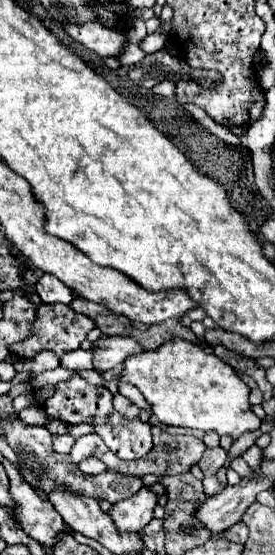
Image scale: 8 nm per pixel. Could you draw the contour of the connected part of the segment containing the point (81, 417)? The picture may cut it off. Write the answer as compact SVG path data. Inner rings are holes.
M73 375L67 381L57 383L55 393L49 399L45 399L45 403L41 407L51 419L59 419L59 421L65 421L69 425L79 425L79 423L93 425L95 433L99 437L103 437L105 445L121 459L141 459L141 457L145 457L153 449L149 423L141 423L139 419L123 417L121 413L117 413L113 409L111 399L113 399L113 395L111 395L109 389L105 389L101 385L91 385L83 377Z

